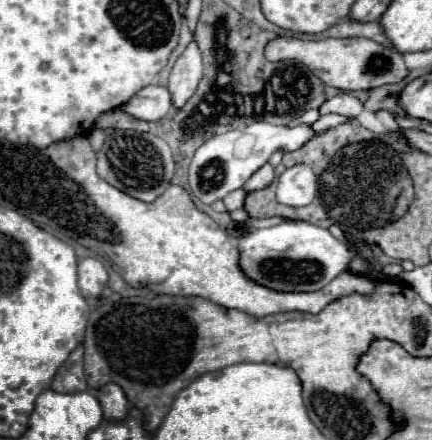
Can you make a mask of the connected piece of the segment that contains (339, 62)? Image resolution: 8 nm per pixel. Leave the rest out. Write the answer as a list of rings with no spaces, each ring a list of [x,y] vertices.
[[[276,38],[268,42],[266,58],[272,62],[298,60],[306,64],[324,84],[344,92],[396,84],[408,76],[408,68],[400,52],[396,52],[394,48],[384,48],[382,44],[368,38],[326,38],[318,42],[306,42],[298,38]]]

